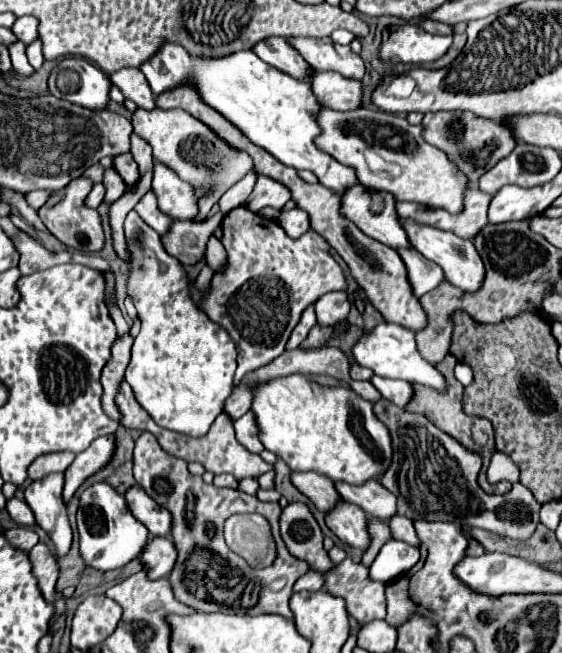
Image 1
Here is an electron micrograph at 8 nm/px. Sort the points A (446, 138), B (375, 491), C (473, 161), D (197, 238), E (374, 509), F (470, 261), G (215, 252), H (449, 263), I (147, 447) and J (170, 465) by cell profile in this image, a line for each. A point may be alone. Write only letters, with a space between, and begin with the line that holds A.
A C
B E
D
F H
G
I J

